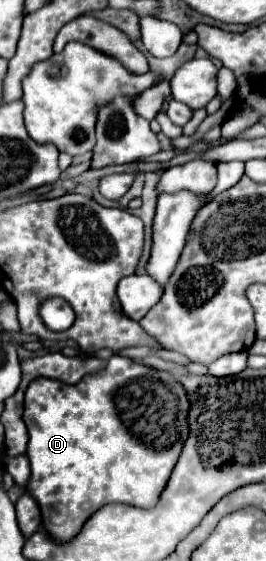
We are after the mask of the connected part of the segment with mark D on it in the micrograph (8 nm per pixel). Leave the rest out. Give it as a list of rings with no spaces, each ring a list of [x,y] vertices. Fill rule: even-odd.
[[[112,355],[102,371],[84,375],[82,381],[76,385],[62,385],[60,381],[40,377],[40,379],[34,379],[30,387],[26,389],[24,423],[30,433],[26,455],[30,459],[30,471],[32,471],[26,491],[36,499],[38,507],[42,509],[40,511],[42,527],[54,541],[70,543],[82,531],[90,515],[94,515],[106,503],[128,503],[134,507],[148,509],[158,501],[178,461],[182,443],[174,443],[170,449],[164,449],[164,451],[156,451],[142,445],[142,441],[126,433],[126,425],[122,425],[112,401],[114,389],[118,389],[120,385],[126,385],[126,381],[132,381],[134,377],[146,377],[146,375],[158,377],[158,371],[146,365],[140,365],[132,359]]]

